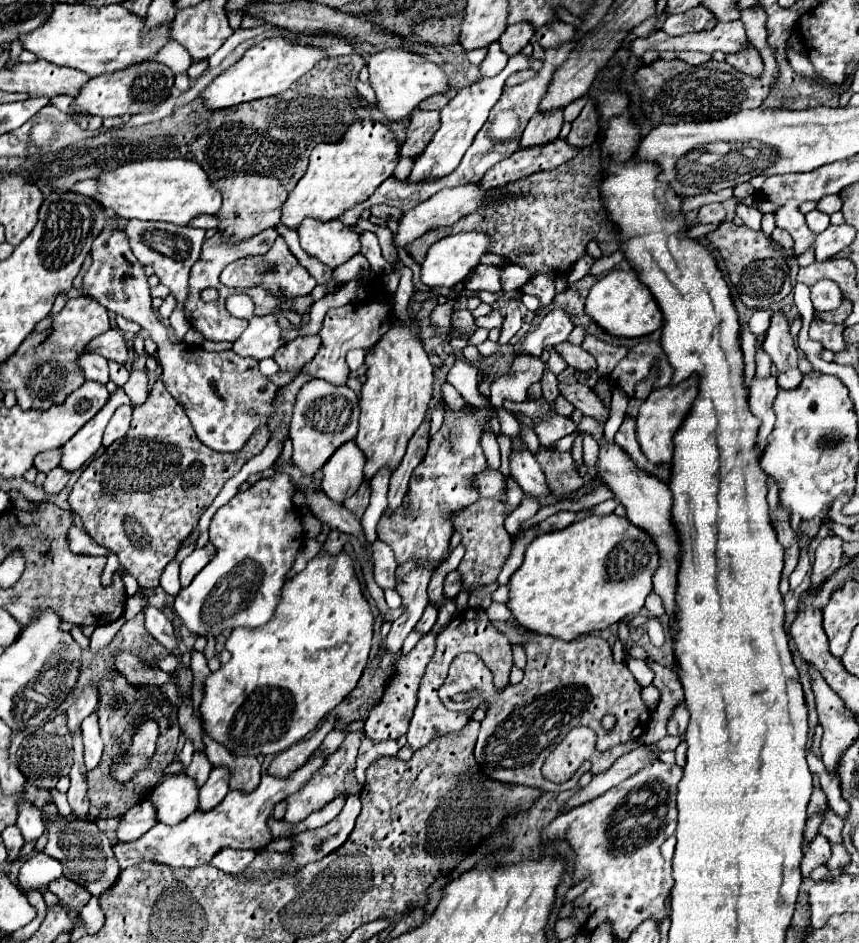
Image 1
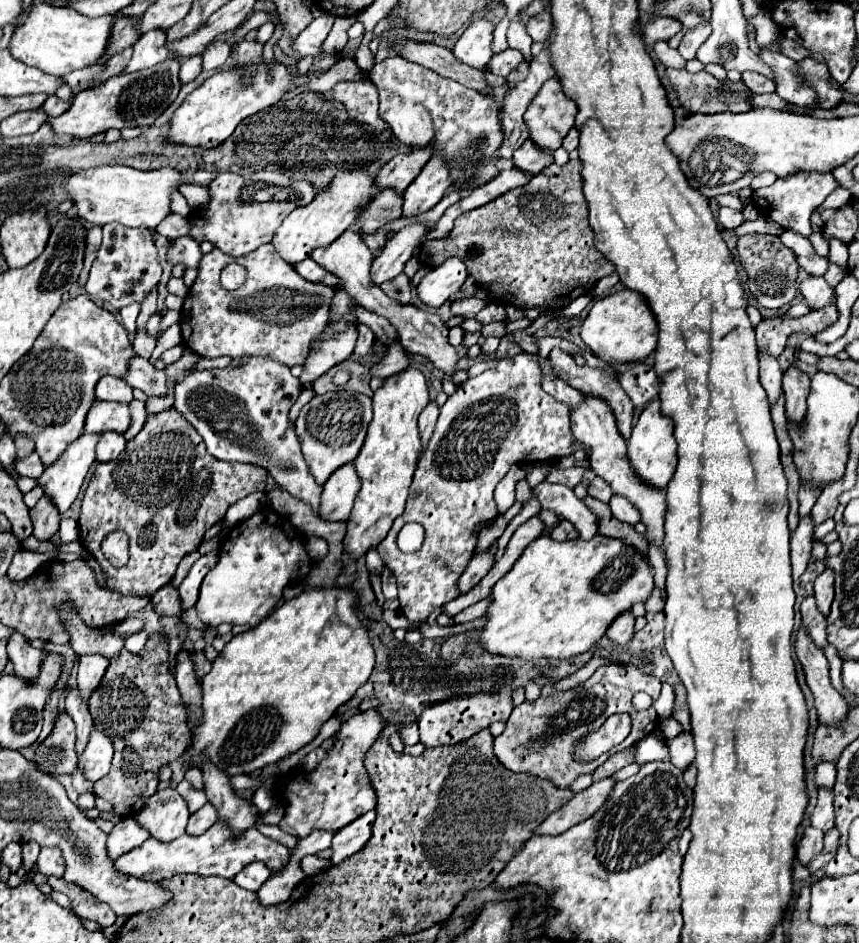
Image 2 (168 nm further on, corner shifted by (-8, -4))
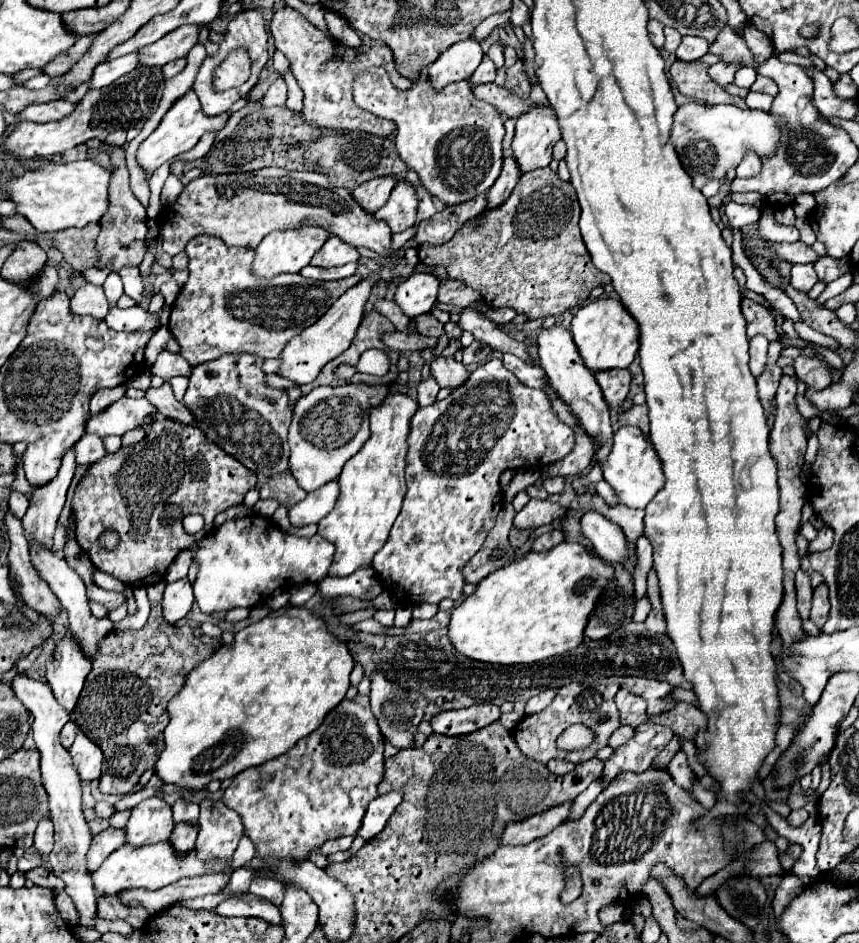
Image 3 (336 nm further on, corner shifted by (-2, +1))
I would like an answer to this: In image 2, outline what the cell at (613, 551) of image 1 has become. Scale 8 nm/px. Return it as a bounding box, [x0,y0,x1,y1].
[481,535,655,659]

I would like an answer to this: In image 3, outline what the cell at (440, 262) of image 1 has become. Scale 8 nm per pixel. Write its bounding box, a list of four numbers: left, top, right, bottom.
[393,274,437,318]

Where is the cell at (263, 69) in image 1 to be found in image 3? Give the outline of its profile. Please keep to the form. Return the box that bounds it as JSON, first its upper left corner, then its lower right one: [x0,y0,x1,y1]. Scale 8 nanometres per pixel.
[137,90,229,180]

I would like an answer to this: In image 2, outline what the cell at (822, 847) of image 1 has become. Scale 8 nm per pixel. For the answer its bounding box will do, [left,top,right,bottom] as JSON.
[797,827,823,865]

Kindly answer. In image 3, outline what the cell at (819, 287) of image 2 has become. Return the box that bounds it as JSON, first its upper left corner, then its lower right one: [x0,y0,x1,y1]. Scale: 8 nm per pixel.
[791,264,817,294]

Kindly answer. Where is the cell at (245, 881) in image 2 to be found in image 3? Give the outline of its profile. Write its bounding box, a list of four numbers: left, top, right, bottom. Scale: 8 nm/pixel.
[249,878,283,908]

